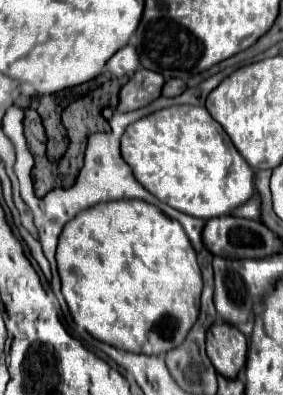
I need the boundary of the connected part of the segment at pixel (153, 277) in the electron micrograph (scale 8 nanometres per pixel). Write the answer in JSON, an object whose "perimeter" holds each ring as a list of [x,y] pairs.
{"perimeter":[[[122,199],[98,203],[80,211],[72,221],[68,221],[68,225],[64,225],[58,237],[56,263],[62,281],[62,295],[76,325],[116,349],[144,355],[164,355],[186,339],[198,317],[202,275],[196,251],[192,249],[182,225],[176,219],[166,217],[150,203]]]}

